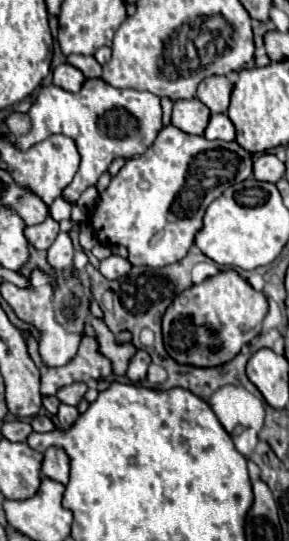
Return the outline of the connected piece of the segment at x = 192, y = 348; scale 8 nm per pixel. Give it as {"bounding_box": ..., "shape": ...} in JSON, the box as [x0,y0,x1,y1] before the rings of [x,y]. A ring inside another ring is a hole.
{"bounding_box":[162,270,268,368],"shape":[[[234,270],[218,272],[202,284],[180,292],[162,318],[164,348],[182,366],[214,368],[236,358],[244,344],[250,342],[248,330],[262,328],[268,302]]]}

